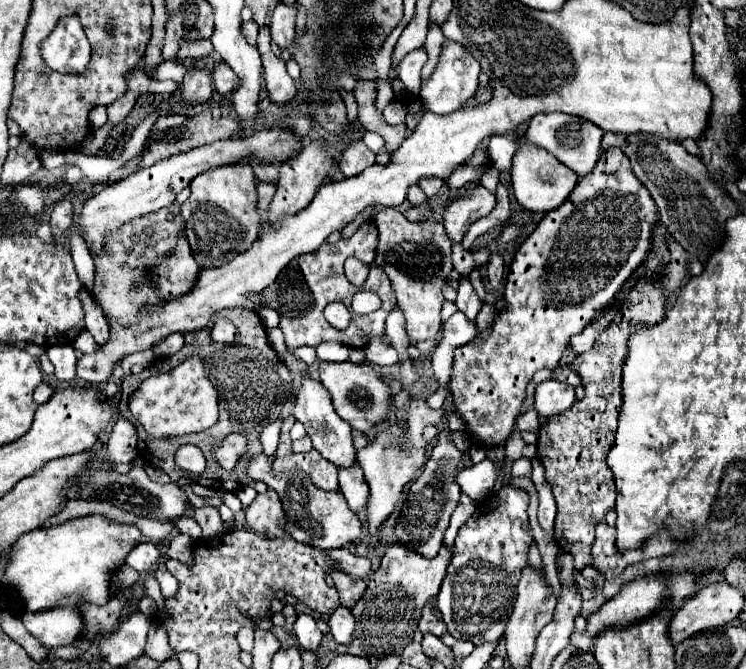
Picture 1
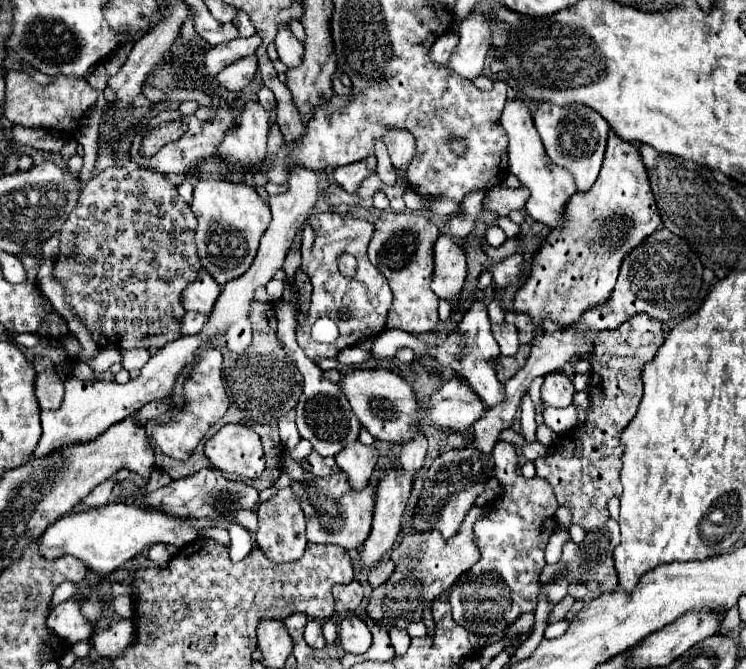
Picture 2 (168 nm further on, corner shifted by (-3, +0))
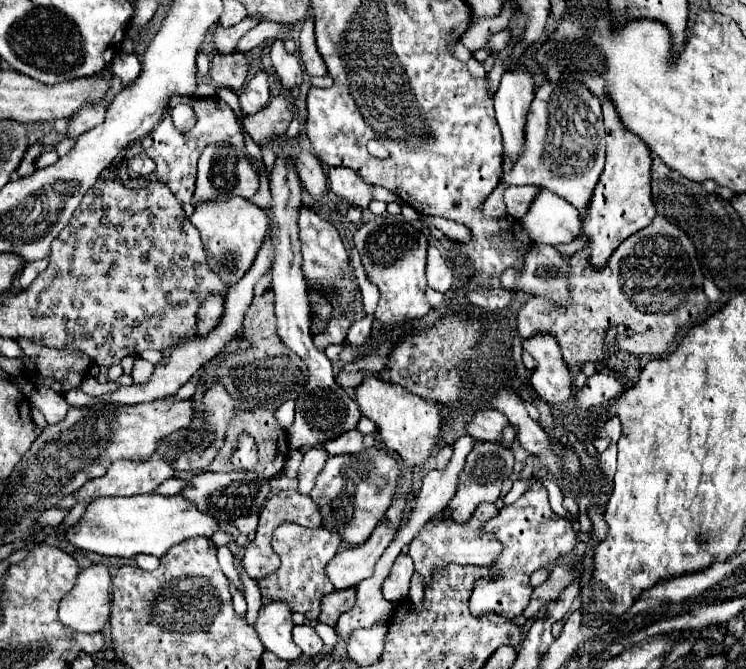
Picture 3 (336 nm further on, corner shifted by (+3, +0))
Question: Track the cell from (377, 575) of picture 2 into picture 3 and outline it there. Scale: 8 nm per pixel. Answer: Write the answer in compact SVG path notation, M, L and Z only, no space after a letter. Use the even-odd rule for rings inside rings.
M404 553L398 555L398 559L394 561L390 575L386 577L384 585L382 585L382 593L388 601L398 601L402 597L408 595L408 587L410 587L410 579L414 573L414 565L412 559Z

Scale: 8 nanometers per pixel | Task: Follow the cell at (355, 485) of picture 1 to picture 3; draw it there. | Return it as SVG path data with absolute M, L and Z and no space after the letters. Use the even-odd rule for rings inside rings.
M352 429L336 439L332 439L332 443L326 443L324 449L328 451L328 455L342 455L342 453L362 453L370 447L374 447L376 439L374 435L360 435L358 429Z

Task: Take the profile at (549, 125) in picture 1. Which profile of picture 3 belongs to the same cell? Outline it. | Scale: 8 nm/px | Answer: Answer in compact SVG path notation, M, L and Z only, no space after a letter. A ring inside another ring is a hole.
M544 81L536 91L536 97L528 111L524 155L520 157L520 161L516 161L512 171L504 173L502 185L504 187L512 187L512 185L548 187L550 191L556 191L556 195L568 199L582 215L584 207L588 205L588 199L592 197L596 179L604 169L604 153L602 151L592 153L588 159L580 159L576 155L566 157L562 153L562 135L566 131L568 121L602 121L600 99L592 97L590 91L586 91L586 87L576 81L568 81L568 83ZM562 165L570 165L570 169L562 169Z

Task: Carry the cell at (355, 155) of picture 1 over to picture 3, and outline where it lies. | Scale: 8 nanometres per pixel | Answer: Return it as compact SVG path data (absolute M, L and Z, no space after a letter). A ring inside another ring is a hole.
M330 169L328 171L330 189L346 199L350 205L356 207L368 207L370 203L370 185L360 179L360 175L354 169Z

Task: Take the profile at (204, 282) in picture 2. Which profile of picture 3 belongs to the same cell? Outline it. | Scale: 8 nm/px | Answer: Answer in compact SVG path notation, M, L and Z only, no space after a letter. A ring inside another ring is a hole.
M208 295L204 299L204 303L198 309L198 335L206 335L208 331L212 331L212 327L216 327L218 319L220 319L220 311L222 311L222 295Z

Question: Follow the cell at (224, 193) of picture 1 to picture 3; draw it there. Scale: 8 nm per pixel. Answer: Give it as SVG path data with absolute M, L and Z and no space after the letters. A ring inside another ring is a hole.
M232 197L228 201L198 203L194 207L190 221L200 231L210 269L226 285L234 285L250 269L250 265L256 257L256 251L260 249L260 243L270 227L270 219L268 219L266 211L242 197Z

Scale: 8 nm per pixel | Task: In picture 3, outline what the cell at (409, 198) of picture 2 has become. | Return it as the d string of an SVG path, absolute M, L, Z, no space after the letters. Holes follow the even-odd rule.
M420 217L424 225L432 225L434 219L434 227L438 227L440 231L444 231L444 235L452 241L458 243L468 243L472 239L470 230L461 223L456 223L453 220L444 219L444 217Z

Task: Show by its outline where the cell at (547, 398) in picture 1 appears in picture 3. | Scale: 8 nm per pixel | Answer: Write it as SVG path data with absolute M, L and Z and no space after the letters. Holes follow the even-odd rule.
M538 335L538 339L524 341L524 351L528 351L536 363L530 377L534 391L550 405L570 399L572 379L568 365L562 361L558 343L550 335Z

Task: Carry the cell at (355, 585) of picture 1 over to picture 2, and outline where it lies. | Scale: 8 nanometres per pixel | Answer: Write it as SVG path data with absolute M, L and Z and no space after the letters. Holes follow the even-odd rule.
M352 581L348 585L334 585L332 587L334 599L336 599L336 609L334 609L334 619L340 619L342 613L354 613L360 609L362 599L364 599L364 589L358 581Z

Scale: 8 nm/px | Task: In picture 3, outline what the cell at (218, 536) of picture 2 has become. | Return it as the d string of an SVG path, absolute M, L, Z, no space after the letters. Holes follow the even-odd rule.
M228 545L218 547L218 561L220 561L220 569L224 571L224 575L230 577L240 591L244 591L244 585L242 585L242 581L240 581L240 577L238 577L238 571L236 571L236 567L234 567L234 557L232 557Z

